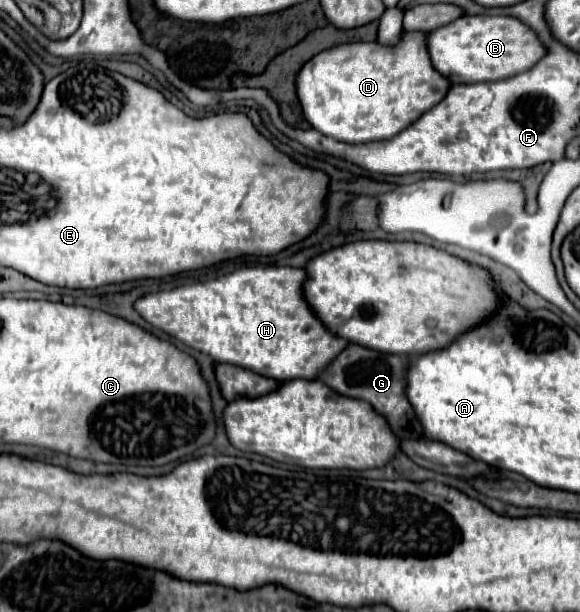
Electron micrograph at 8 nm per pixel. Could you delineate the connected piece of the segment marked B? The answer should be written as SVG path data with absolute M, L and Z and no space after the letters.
M462 16L450 24L444 24L432 32L426 32L426 46L436 72L450 80L450 84L472 84L482 80L502 80L508 76L516 76L522 70L532 68L532 64L542 58L544 48L538 42L536 34L512 16Z

